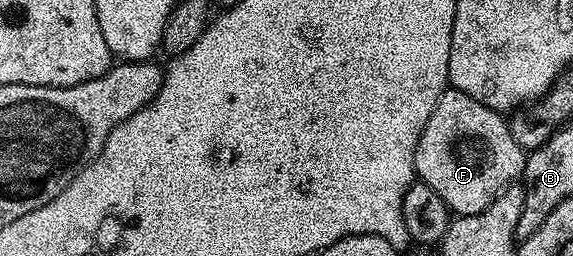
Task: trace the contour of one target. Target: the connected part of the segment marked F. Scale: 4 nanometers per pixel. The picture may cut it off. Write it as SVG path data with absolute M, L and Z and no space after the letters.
M449 88L427 120L415 148L416 177L447 204L454 215L483 212L522 177L526 151L515 144L504 113L487 108L479 100Z

